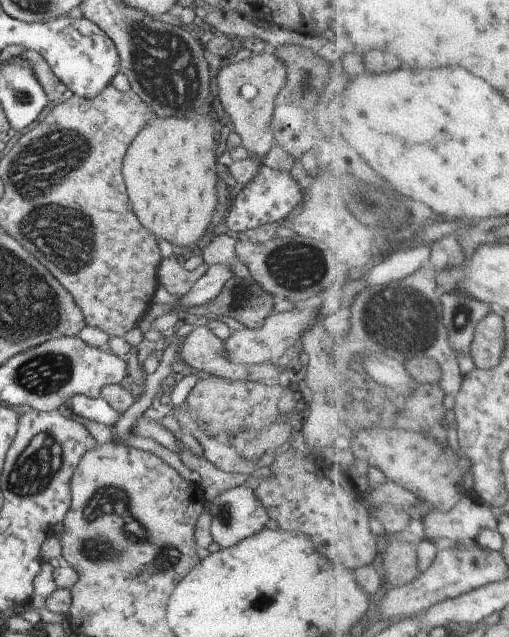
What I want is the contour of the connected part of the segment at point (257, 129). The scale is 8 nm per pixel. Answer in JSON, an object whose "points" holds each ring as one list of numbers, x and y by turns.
{"points":[[267,49,253,53,241,62,228,64,216,74,218,99,231,120,233,131,239,135,241,146,254,155,265,155,274,143,270,130,270,115,273,99,285,81,284,63]]}

